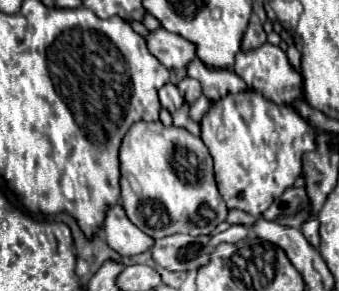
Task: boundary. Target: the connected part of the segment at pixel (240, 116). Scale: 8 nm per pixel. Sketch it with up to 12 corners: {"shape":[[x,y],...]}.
{"shape":[[251,89],[201,139],[229,209],[253,217],[303,173],[315,127]]}

